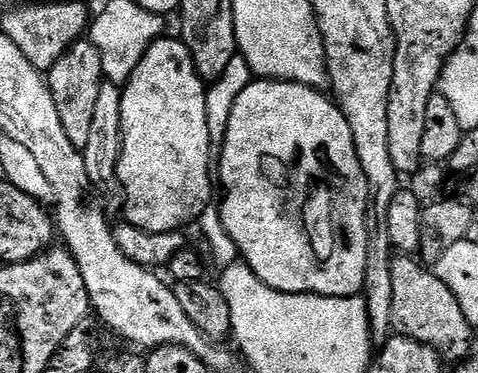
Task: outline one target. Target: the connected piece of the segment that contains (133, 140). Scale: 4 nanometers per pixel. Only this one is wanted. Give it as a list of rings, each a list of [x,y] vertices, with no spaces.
[[[179,38],[156,40],[143,54],[135,74],[123,85],[121,93],[121,157],[117,173],[125,200],[124,219],[148,232],[175,232],[184,224],[200,221],[206,207],[213,200],[215,180],[209,177],[211,145],[207,130],[205,105],[206,81],[199,78],[195,62],[187,46]]]

